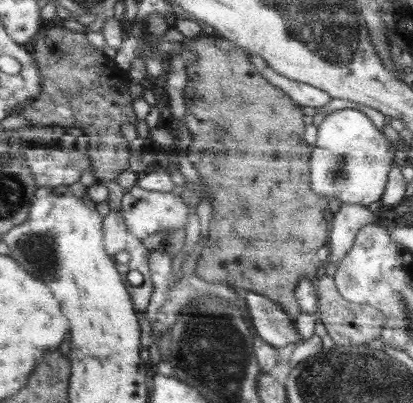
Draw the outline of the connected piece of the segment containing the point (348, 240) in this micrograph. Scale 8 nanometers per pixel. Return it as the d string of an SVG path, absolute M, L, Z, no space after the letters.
M342 204L333 215L332 230L326 245L332 249L328 259L332 263L340 262L353 246L356 234L362 227L376 223L378 217L367 206L358 204Z

